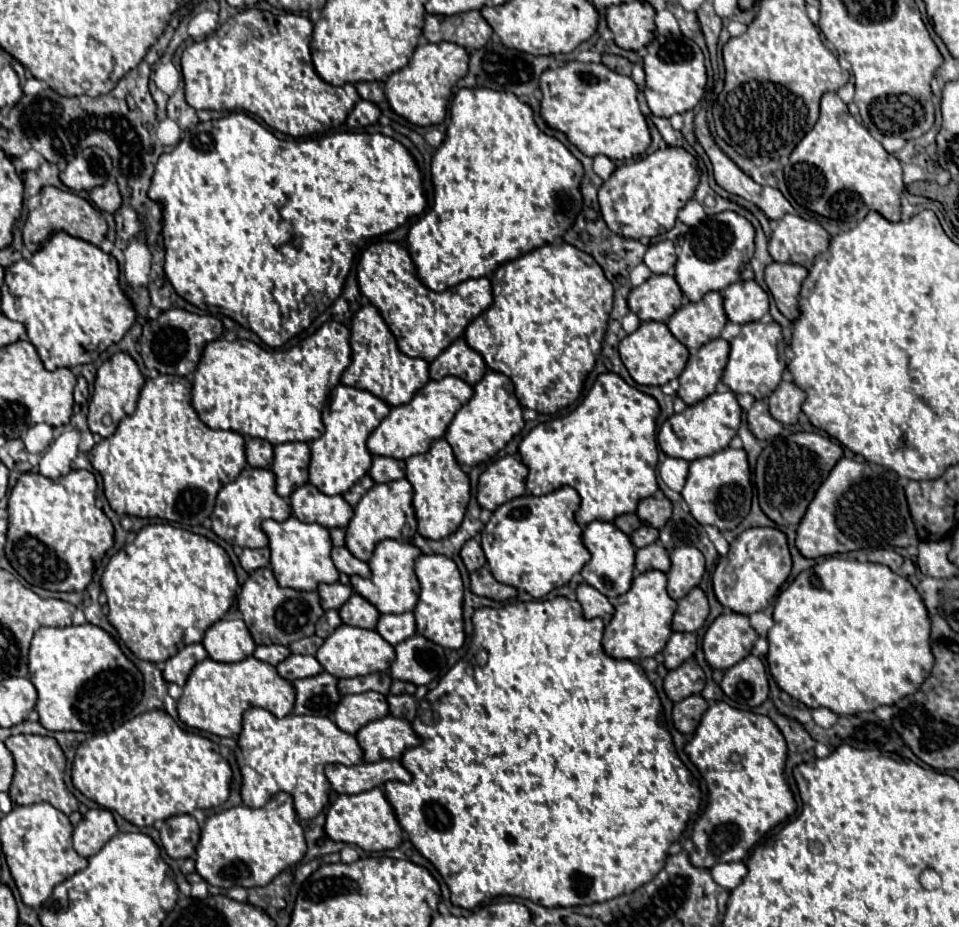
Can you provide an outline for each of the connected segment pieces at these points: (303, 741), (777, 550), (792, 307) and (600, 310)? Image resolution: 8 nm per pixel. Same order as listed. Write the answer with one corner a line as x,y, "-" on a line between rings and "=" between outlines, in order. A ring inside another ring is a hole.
251,707
243,715
243,731
237,739
237,763
241,767
241,797
247,807
263,807
271,795
275,793
289,793
295,799
295,811
301,819
313,819
317,817
323,807
329,801
331,785
323,773
325,765
329,763
343,763
343,765
357,765
363,761
363,751
355,739
355,735
349,735
341,731
329,717
315,717
315,715
287,715
283,719
275,717
267,709
=
751,527
737,535
729,553
719,559
713,573
713,589
723,607
735,613
751,615
755,611
763,611
771,603
781,585
787,581
791,567
793,561
787,535
775,527
=
771,263
765,269
765,281
769,285
769,293
773,295
779,311
789,319
795,321
799,315
797,299
801,291
801,283
805,281
807,269
793,263
=
549,243
503,263
493,273
491,283
493,305
467,327
465,339
469,347
479,351
493,371
513,381
515,395
523,407
537,413
557,413
577,401
587,375
601,355
613,305
613,285
605,277
601,265
569,243

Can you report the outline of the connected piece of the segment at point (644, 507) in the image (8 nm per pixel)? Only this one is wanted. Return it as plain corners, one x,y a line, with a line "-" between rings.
647,497
639,503
639,509
637,509
637,515
639,519
645,523
645,525
651,525
655,529
661,529
669,517
673,513
673,505
667,497
659,499
659,497

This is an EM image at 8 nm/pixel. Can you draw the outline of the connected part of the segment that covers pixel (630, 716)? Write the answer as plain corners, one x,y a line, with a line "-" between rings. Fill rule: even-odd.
561,595
545,601
477,609
473,613
473,625
475,637
469,653
419,703
413,729
423,743
405,751
401,757
403,767
413,773
413,781
385,785
387,799
393,805
401,827
409,833
411,843
441,873
449,885
451,903
463,909
475,909
485,899
503,895
529,899
543,907
577,907
609,901
643,887
657,875
657,871
661,871
661,867
665,867
667,849
681,837
689,817
699,811
701,803
699,781
677,757
665,717
659,717
663,711
661,699
643,667
633,661
609,657
601,645
605,629
603,619
585,619
581,605
-
479,649
485,649
489,657
483,667
475,663
475,653

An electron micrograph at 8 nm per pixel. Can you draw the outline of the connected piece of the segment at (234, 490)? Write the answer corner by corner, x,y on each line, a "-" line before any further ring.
245,467
241,475
233,481
227,483
219,495
217,495
217,505
211,515
213,521
213,531
225,539
231,545
239,547
267,547
269,539
265,531
261,529
261,523
265,519
275,519
275,521
285,521
291,515
289,501
279,497
275,491
275,475
269,469
255,469
255,467

